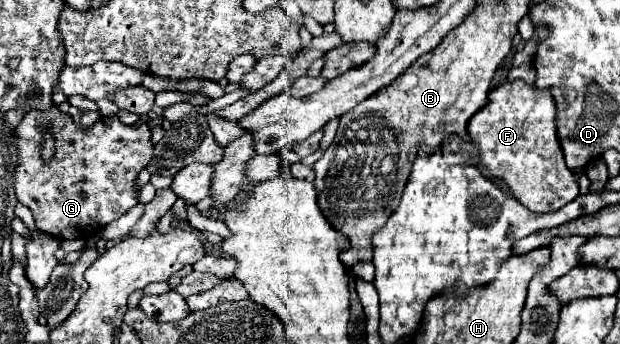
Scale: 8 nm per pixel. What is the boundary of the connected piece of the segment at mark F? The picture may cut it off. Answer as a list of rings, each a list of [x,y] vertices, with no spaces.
[[[523,79],[495,87],[489,93],[489,103],[467,123],[473,149],[463,157],[449,159],[449,163],[463,163],[469,155],[479,157],[483,167],[501,177],[531,213],[551,213],[573,201],[577,197],[577,179],[567,169],[557,139],[557,103],[551,89],[539,89]]]

